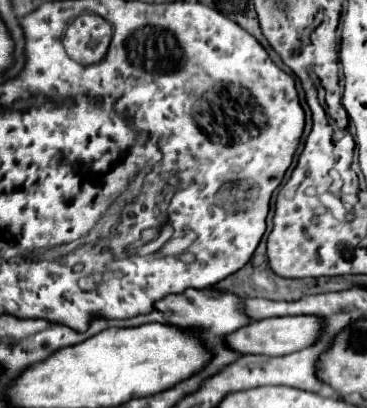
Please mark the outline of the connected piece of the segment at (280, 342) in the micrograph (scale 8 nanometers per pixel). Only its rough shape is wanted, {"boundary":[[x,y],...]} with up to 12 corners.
{"boundary":[[315,316],[249,322],[225,336],[239,354],[285,356],[311,346]]}

